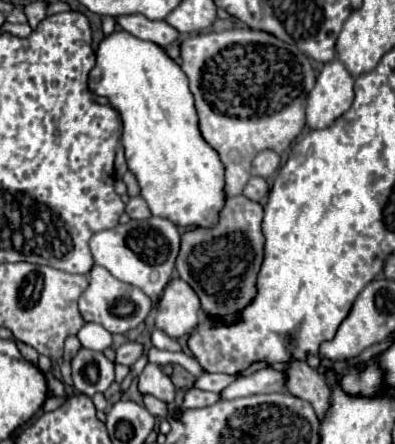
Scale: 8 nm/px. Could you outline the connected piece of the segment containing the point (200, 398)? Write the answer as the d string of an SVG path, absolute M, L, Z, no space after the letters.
M191 389L187 391L185 399L183 399L183 405L176 409L174 412L175 417L179 417L181 413L187 409L187 407L207 407L207 405L213 405L221 399L219 393L211 393L211 391L201 391L201 389Z

